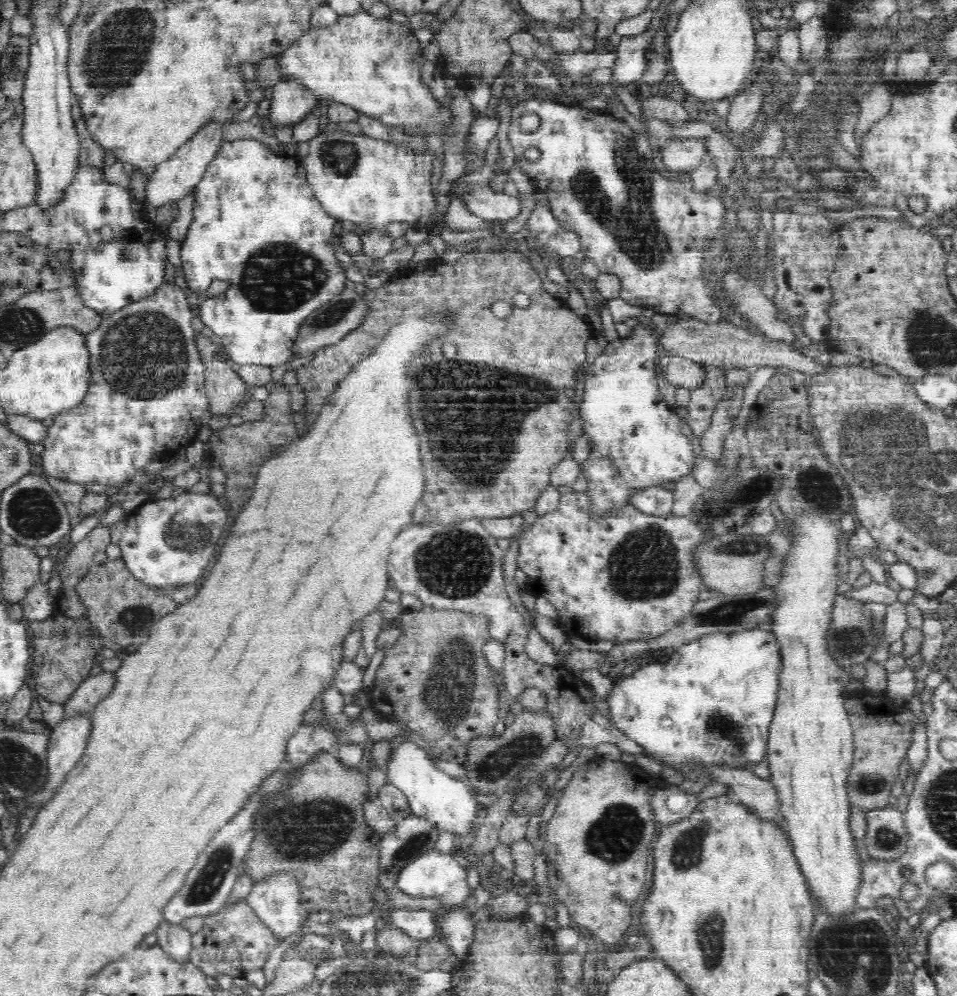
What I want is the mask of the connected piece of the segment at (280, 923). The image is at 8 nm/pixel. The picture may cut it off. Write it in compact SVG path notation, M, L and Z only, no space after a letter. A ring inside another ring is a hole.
M276 872L260 882L253 884L250 894L246 898L246 903L258 915L258 918L270 928L275 936L278 936L279 942L296 933L303 926L302 908L299 906L299 888L295 876L285 874L285 872Z

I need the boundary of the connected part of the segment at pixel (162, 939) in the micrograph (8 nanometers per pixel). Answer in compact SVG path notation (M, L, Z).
M164 921L156 928L157 943L164 952L179 963L186 963L193 945L193 935L180 924L172 925Z

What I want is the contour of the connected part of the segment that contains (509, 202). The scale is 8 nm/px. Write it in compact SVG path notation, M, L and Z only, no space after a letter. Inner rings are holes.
M488 185L475 189L468 188L468 192L462 192L462 198L472 214L489 222L505 222L521 213L521 202L518 197L493 192Z

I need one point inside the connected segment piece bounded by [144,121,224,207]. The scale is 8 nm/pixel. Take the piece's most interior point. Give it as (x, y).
(173, 180)

